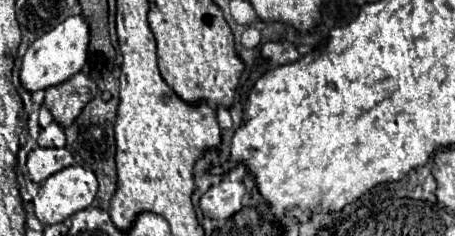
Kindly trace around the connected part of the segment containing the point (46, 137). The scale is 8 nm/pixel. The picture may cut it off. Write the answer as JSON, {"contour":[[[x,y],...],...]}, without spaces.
{"contour":[[[51,122],[47,128],[41,130],[41,136],[39,136],[39,146],[47,146],[47,148],[61,148],[65,146],[65,130],[61,124],[57,122]]]}

